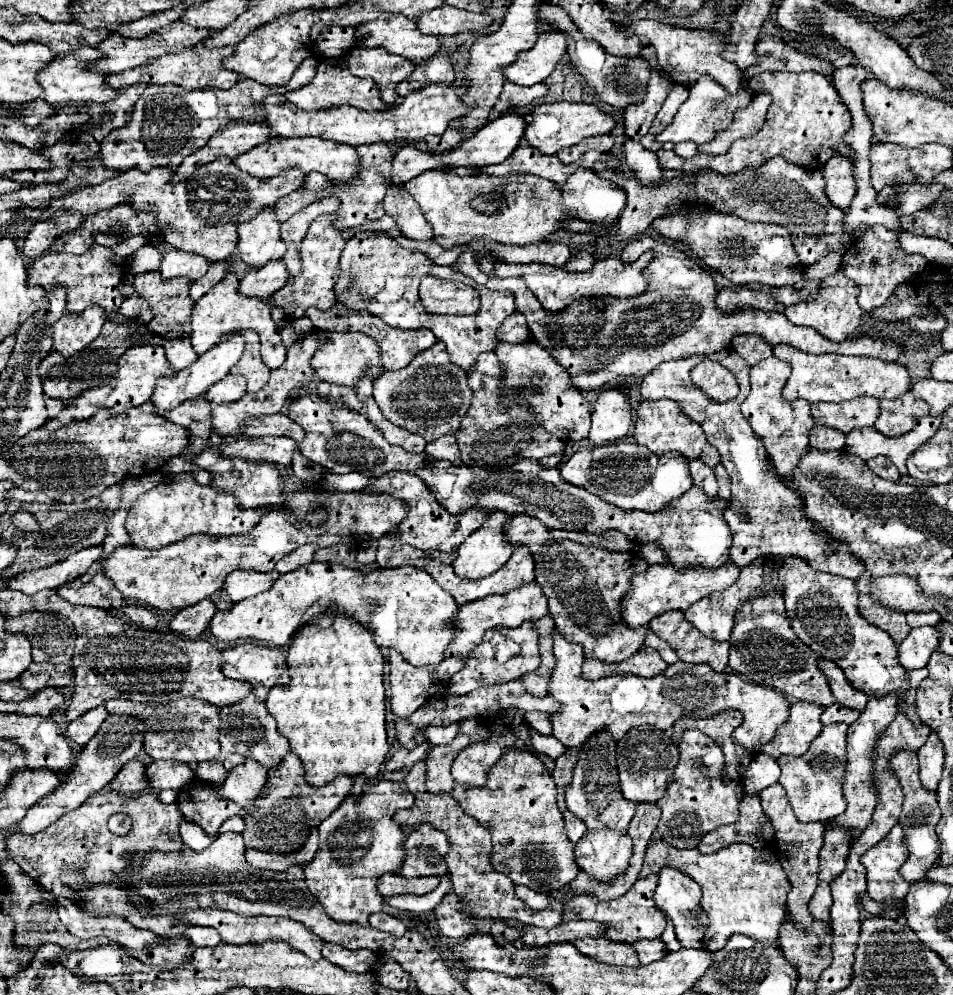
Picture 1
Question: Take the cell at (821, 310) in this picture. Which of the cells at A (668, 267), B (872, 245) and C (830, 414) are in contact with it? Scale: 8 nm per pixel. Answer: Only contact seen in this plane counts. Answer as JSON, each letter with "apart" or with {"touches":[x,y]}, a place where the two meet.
{"A":{"touches":[815,330]},"B":{"touches":[856,288]},"C":"apart"}

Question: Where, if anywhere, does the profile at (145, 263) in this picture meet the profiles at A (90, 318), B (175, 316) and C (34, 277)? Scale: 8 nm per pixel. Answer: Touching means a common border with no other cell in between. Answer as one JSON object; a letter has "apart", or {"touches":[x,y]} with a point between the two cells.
{"A":"apart","B":{"touches":[146,271]},"C":{"touches":[129,264]}}

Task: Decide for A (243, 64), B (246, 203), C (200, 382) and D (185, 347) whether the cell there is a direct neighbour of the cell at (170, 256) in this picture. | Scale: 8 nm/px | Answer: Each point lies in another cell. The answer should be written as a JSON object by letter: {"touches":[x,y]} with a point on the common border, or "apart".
{"A":"apart","B":{"touches":[193,252]},"C":"apart","D":"apart"}

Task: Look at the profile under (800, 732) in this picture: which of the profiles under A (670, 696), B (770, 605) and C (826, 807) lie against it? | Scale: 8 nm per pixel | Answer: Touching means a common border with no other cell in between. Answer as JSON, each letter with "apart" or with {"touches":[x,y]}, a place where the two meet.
{"A":{"touches":[777,728]},"B":{"touches":[808,701]},"C":{"touches":[807,748]}}

